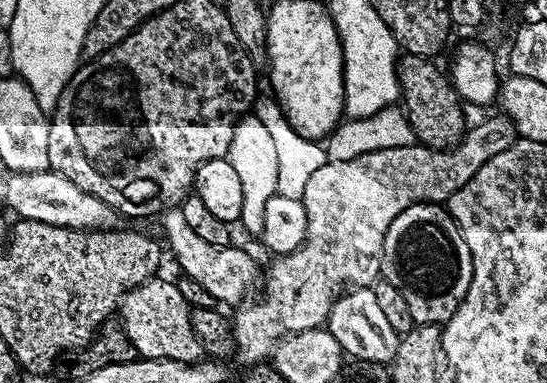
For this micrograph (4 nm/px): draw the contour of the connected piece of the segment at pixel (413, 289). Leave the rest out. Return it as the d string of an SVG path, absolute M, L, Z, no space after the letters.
M414 204L397 218L385 234L382 279L389 281L409 305L416 324L446 324L461 306L473 278L473 258L465 238L443 204Z

